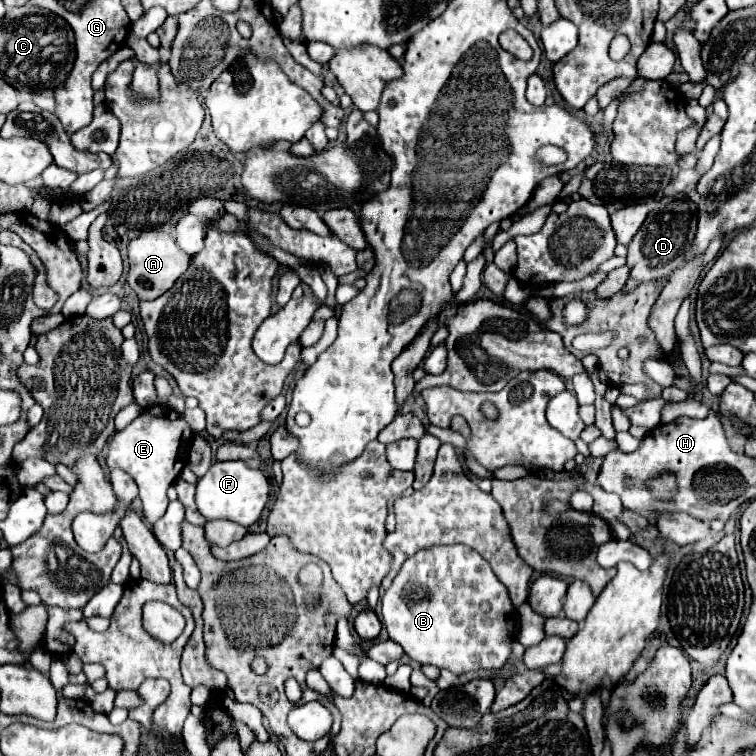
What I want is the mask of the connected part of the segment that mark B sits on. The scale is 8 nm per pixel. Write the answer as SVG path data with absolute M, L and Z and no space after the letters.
M463 544L423 548L411 556L401 566L393 584L385 590L381 598L381 614L389 638L419 664L433 664L453 674L463 674L471 670L499 670L511 656L511 642L515 638L517 622L507 588L499 582L489 562Z

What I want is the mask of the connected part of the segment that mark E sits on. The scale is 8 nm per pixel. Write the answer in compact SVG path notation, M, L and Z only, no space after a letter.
M157 404L143 410L129 426L117 432L109 442L107 466L109 470L119 468L133 476L133 480L139 486L139 498L143 502L143 518L149 526L155 524L155 520L159 520L167 510L167 488L179 478L181 470L187 464L185 452L187 442L191 442L191 438L193 432L189 424L183 420L183 416L163 404Z

